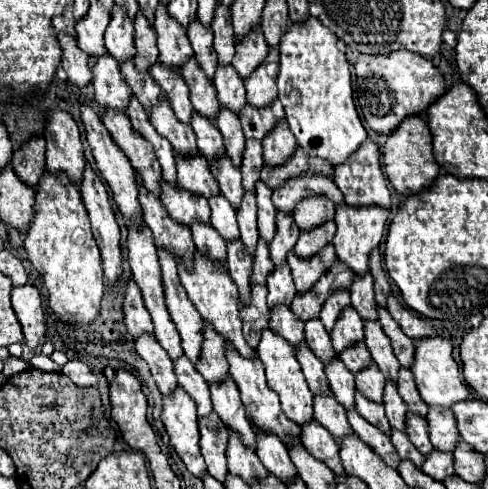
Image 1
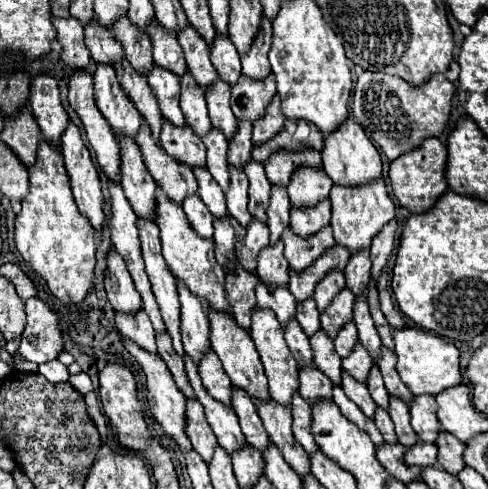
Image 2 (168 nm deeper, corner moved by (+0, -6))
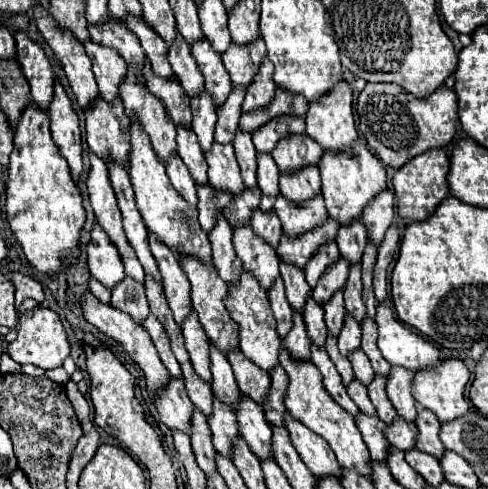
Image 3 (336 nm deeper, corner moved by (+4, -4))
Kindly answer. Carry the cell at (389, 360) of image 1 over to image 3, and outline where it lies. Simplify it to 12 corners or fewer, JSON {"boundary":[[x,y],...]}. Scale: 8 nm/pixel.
{"boundary":[[353,265],[343,293],[357,323],[367,315],[361,299],[361,265]]}

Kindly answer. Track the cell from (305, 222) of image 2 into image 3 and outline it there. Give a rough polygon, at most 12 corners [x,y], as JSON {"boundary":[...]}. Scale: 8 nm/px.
{"boundary":[[319,169],[281,175],[281,195],[301,205],[321,193]]}

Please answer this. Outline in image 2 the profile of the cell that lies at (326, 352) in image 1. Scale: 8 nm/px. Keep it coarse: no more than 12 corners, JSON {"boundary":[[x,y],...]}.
{"boundary":[[315,299],[297,303],[295,319],[307,337],[319,331]]}

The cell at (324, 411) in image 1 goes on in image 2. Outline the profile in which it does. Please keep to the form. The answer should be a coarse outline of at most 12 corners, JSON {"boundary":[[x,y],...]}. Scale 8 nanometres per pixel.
{"boundary":[[313,363],[299,369],[299,393],[309,403],[331,399],[331,379]]}

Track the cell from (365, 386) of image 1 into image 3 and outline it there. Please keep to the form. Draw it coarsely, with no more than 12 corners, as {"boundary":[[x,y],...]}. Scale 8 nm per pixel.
{"boundary":[[347,315],[339,351],[349,357],[361,345],[361,327]]}

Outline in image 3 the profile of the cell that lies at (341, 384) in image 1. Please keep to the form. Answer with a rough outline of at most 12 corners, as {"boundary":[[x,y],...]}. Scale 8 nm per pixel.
{"boundary":[[307,301],[303,321],[311,343],[325,347],[327,327],[323,309]]}

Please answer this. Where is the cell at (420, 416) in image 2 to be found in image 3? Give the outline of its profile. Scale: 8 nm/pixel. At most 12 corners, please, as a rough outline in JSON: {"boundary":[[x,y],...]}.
{"boundary":[[391,367],[387,395],[399,417],[415,423],[419,409],[411,371]]}

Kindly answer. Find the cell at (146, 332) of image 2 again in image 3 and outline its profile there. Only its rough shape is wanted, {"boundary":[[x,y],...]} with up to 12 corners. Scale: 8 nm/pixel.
{"boundary":[[125,277],[111,291],[115,309],[135,323],[149,315],[145,289]]}

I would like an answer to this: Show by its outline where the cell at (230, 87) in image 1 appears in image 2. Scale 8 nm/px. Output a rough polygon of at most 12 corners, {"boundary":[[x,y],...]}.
{"boundary":[[215,33],[211,63],[229,85],[241,73],[239,53],[227,33]]}

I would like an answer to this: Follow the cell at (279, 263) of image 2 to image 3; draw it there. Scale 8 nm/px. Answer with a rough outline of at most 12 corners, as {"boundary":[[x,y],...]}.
{"boundary":[[257,209],[251,217],[251,227],[277,249],[283,235],[275,213]]}

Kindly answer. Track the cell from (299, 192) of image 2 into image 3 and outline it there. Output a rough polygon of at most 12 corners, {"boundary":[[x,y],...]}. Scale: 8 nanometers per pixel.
{"boundary":[[311,137],[283,139],[273,159],[283,175],[319,165]]}

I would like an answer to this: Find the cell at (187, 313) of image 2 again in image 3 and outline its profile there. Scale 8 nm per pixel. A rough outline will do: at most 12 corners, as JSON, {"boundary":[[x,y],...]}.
{"boundary":[[149,239],[177,325],[195,311],[177,255]]}

